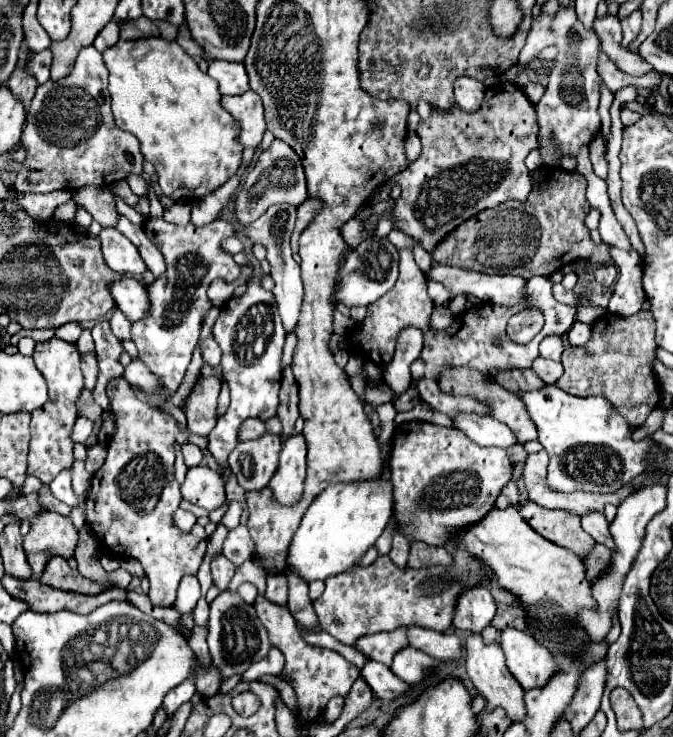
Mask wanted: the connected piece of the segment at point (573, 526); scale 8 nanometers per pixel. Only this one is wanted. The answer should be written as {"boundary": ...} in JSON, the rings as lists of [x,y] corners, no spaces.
{"boundary":[[[527,502],[519,508],[523,520],[545,540],[569,548],[581,558],[587,558],[595,546],[595,540],[581,528],[577,516],[559,510],[547,510],[535,502]]]}

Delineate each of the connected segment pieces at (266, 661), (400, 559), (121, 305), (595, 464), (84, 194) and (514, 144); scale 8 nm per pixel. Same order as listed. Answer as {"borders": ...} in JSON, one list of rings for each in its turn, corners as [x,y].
{"borders":[[[[271,648],[269,654],[255,662],[245,674],[243,674],[243,680],[257,680],[261,678],[263,674],[269,674],[269,676],[279,676],[283,672],[283,666],[285,666],[285,660],[283,660],[283,654],[277,650],[277,648]]],[[[395,534],[393,536],[393,548],[389,552],[389,558],[395,566],[399,568],[405,568],[407,564],[407,556],[409,556],[409,542],[401,536],[401,534]]],[[[123,278],[119,284],[111,286],[111,294],[115,296],[117,308],[127,316],[127,320],[139,322],[145,318],[145,314],[149,312],[149,296],[145,292],[145,286],[141,282],[137,282],[135,278]]],[[[543,386],[535,392],[521,392],[527,410],[537,426],[539,442],[549,454],[547,484],[559,492],[615,492],[643,474],[649,466],[651,444],[657,442],[647,436],[639,442],[633,440],[633,426],[611,406],[603,396],[575,398],[561,392],[557,386]]],[[[87,186],[87,188],[79,188],[79,192],[73,192],[73,200],[83,206],[93,220],[97,220],[103,228],[115,226],[119,220],[119,212],[115,206],[115,198],[113,194],[103,186]]],[[[501,80],[485,92],[483,104],[477,112],[465,112],[457,104],[451,112],[439,112],[431,108],[427,120],[421,120],[417,126],[417,136],[421,138],[423,150],[421,156],[401,174],[391,178],[379,192],[375,192],[371,204],[385,200],[391,184],[401,186],[401,196],[393,210],[393,222],[399,230],[403,230],[409,238],[421,244],[427,252],[431,252],[449,232],[453,232],[459,224],[479,214],[485,208],[495,208],[507,198],[527,200],[531,192],[531,176],[525,166],[525,158],[531,150],[539,148],[539,126],[535,116],[535,106],[527,100],[523,90],[509,80]]]]}

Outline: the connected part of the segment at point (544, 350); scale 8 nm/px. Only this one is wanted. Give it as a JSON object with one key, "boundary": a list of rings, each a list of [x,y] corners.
{"boundary":[[[549,336],[547,340],[543,340],[541,344],[541,356],[543,358],[551,358],[555,362],[561,360],[561,354],[563,354],[563,340],[557,338],[557,336]]]}

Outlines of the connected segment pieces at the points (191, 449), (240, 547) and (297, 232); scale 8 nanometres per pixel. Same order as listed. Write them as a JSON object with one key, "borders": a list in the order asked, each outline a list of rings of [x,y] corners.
{"borders":[[[[187,442],[181,446],[181,452],[183,452],[183,458],[185,458],[185,464],[187,468],[193,468],[193,466],[199,466],[203,464],[203,454],[201,454],[201,448]]],[[[231,530],[225,544],[223,544],[223,556],[229,558],[233,564],[243,564],[245,560],[253,558],[253,544],[247,532],[235,532]]],[[[305,200],[299,208],[297,208],[297,224],[295,224],[295,230],[293,230],[293,236],[291,236],[291,248],[293,248],[293,254],[297,254],[297,240],[303,232],[303,228],[307,228],[307,224],[311,222],[311,216],[315,216],[315,208],[319,208],[319,204],[315,204],[315,200]]]]}

